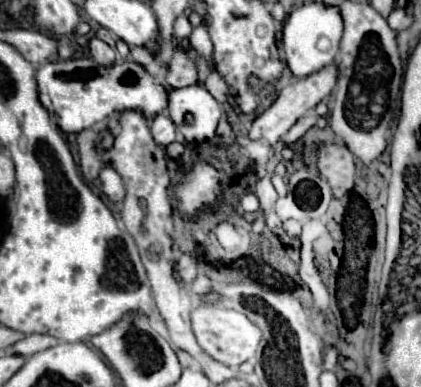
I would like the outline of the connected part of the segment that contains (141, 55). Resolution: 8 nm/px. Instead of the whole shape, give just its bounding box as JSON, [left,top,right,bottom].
[129,48,155,68]

